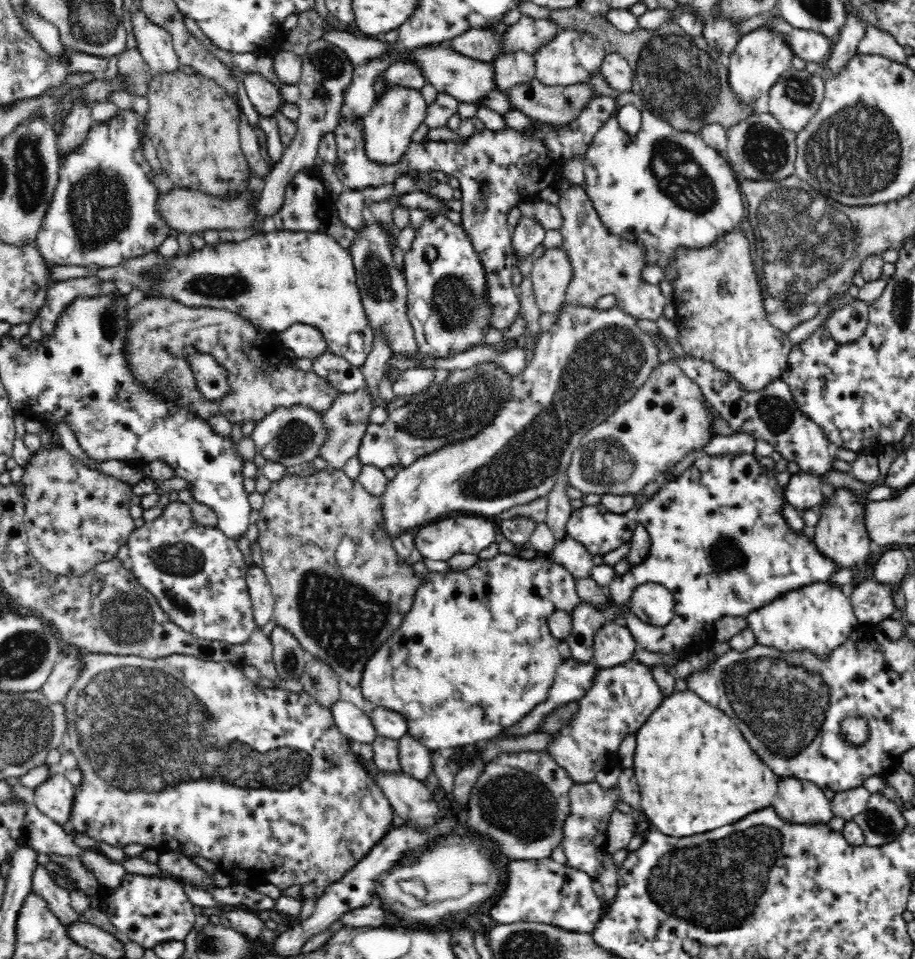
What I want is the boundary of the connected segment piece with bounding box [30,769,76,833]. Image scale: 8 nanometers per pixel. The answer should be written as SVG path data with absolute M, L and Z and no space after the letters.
M57 769L48 780L30 791L30 802L71 833L71 829L67 827L67 818L74 794L76 788L64 777L62 771Z

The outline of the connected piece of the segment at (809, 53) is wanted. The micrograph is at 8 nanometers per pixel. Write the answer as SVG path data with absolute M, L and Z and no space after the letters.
M779 15L776 18L770 18L764 25L783 34L785 40L791 43L795 56L801 57L806 62L823 66L833 54L833 43L822 32L796 29Z

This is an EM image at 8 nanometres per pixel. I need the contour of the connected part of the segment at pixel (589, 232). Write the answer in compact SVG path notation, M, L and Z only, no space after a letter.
M574 184L560 193L557 207L563 216L560 230L563 251L571 268L571 279L565 300L574 305L594 307L596 300L602 295L614 294L615 306L630 317L655 322L664 317L666 298L660 287L642 282L638 274L644 264L641 248L633 242L626 242L619 236L606 232L584 187Z

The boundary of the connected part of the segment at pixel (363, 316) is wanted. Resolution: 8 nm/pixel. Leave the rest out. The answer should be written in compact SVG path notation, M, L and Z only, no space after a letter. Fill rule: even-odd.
M272 231L264 234L254 234L249 239L240 242L240 244L218 244L218 248L204 248L202 252L192 252L190 256L180 256L172 266L172 272L170 274L162 274L162 276L168 276L168 284L162 286L162 296L172 297L174 300L185 304L185 306L210 306L211 308L218 308L228 310L234 315L242 319L246 319L248 322L252 322L254 326L265 331L282 332L289 326L294 324L306 324L308 326L315 326L324 337L328 346L328 351L340 358L346 359L350 364L361 368L367 359L368 354L372 350L373 345L373 333L374 329L370 328L370 321L368 321L366 307L362 304L362 291L358 289L358 283L356 283L356 267L354 267L354 259L352 254L346 248L343 248L331 235L328 235L325 231L316 232L298 232L298 231ZM352 332L363 332L365 343L362 352L355 353L352 349L348 348L348 334Z

